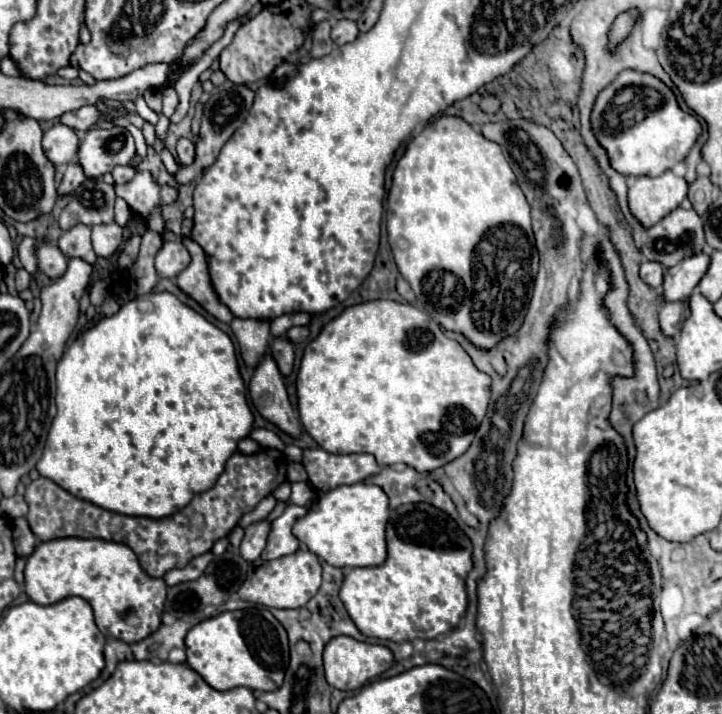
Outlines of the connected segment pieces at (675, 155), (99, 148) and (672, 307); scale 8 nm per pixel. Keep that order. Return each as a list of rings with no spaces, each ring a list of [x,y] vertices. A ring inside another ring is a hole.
[[[624,69],[614,83],[598,95],[592,109],[592,129],[606,147],[614,169],[624,175],[662,175],[690,153],[702,133],[700,121],[680,109],[670,87],[654,75],[634,69]],[[616,93],[626,93],[630,97],[616,99]]]
[[[114,125],[110,129],[90,129],[80,143],[78,161],[86,177],[98,179],[116,165],[128,165],[134,153],[136,149],[130,131]]]
[[[666,301],[662,303],[660,307],[660,327],[662,331],[666,331],[666,335],[674,337],[678,335],[684,319],[688,319],[690,315],[690,307],[688,307],[688,301]]]

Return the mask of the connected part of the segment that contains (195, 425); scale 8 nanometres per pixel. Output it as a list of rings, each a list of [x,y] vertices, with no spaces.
[[[152,291],[146,295],[138,295],[136,299],[122,305],[116,315],[98,321],[92,329],[76,337],[58,363],[56,385],[58,385],[58,391],[56,391],[58,413],[48,431],[46,447],[36,469],[40,471],[40,475],[52,479],[74,497],[94,503],[102,509],[122,513],[122,515],[132,515],[132,517],[150,517],[150,519],[170,517],[176,513],[176,509],[186,507],[186,503],[190,503],[190,499],[196,493],[202,493],[214,487],[218,475],[224,471],[226,461],[236,451],[238,441],[252,431],[252,423],[254,423],[254,417],[252,417],[252,411],[248,407],[246,393],[244,393],[244,381],[238,371],[236,351],[230,337],[168,291],[164,293]]]

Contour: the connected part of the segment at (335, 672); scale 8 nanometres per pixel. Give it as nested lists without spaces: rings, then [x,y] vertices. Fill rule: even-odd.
[[[346,635],[334,637],[326,645],[326,649],[324,649],[326,681],[330,683],[330,687],[342,689],[342,691],[360,689],[372,677],[378,677],[384,671],[388,671],[392,667],[392,663],[394,663],[394,655],[392,655],[392,651],[388,647],[372,645],[372,643],[362,643],[362,641],[356,641],[352,637],[346,637]]]

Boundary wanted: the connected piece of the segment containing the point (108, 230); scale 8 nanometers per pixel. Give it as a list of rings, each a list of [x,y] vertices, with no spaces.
[[[116,223],[92,227],[92,247],[98,257],[110,257],[122,243],[122,227]]]

